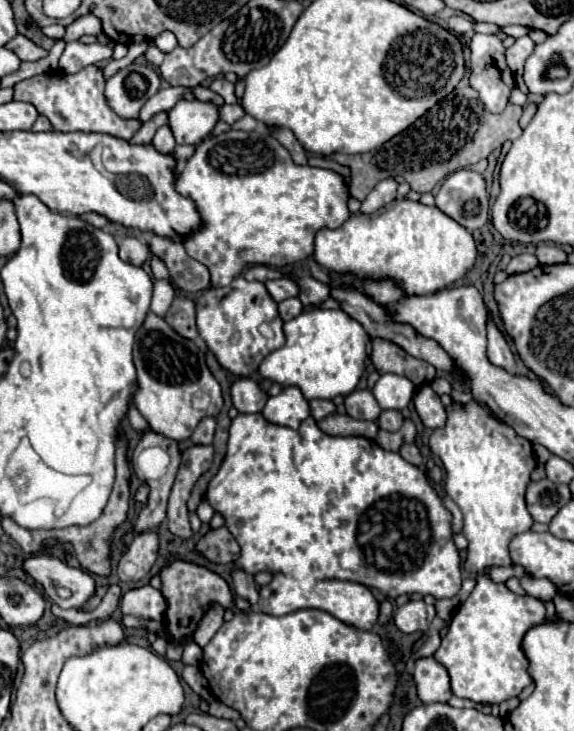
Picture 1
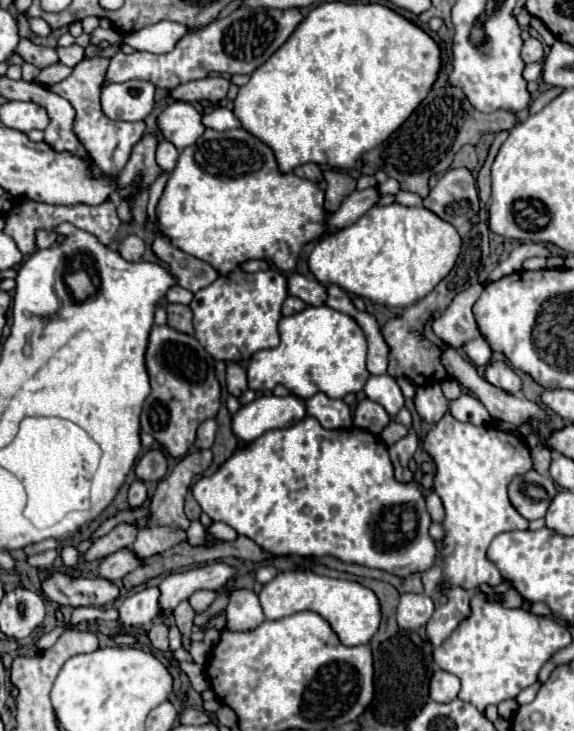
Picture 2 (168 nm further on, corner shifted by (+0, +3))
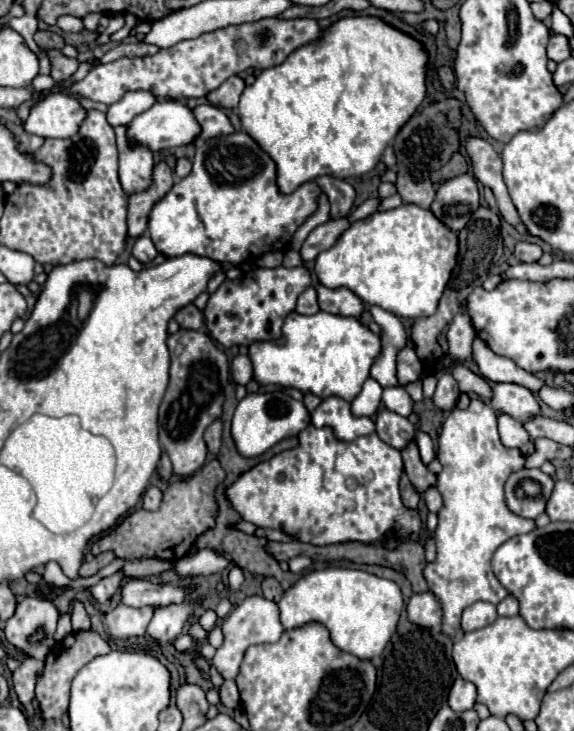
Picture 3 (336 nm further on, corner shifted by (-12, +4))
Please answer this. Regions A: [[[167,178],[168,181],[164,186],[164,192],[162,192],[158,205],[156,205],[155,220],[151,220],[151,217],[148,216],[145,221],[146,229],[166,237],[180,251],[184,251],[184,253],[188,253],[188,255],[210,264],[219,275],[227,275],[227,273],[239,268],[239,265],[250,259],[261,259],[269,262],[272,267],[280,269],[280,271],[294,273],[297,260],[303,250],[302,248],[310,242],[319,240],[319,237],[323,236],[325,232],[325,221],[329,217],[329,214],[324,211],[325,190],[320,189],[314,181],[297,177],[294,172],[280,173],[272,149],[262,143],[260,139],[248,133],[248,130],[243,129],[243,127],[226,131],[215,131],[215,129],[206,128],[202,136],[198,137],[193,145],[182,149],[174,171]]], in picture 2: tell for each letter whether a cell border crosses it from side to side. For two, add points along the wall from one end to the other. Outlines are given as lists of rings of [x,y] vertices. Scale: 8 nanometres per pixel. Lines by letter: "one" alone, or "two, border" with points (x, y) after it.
A: one

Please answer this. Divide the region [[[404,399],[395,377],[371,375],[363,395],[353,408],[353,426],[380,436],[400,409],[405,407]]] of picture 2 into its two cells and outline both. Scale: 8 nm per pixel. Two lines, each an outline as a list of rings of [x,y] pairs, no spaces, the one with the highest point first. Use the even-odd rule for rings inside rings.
[[[388,374],[371,375],[363,389],[363,395],[368,400],[382,405],[391,419],[405,407],[405,396],[398,386],[397,379]]]
[[[364,395],[357,400],[353,408],[353,426],[372,435],[380,436],[391,420],[382,405],[368,400]]]

